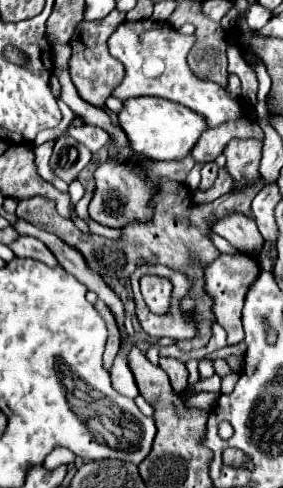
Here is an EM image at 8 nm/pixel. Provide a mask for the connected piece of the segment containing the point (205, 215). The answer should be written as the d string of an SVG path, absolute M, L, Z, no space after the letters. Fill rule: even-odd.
M163 180L159 186L155 200L155 216L151 222L131 222L127 228L123 228L123 238L119 242L111 242L107 238L95 236L95 234L83 234L71 220L63 218L57 214L55 204L51 204L49 198L35 196L27 200L19 200L17 206L17 216L31 222L33 226L57 234L63 242L73 246L83 254L87 264L95 268L103 278L129 278L133 270L143 262L153 262L153 264L165 264L169 268L177 268L185 274L191 274L195 284L203 284L203 268L205 264L211 264L215 256L219 256L219 250L211 242L209 234L213 232L211 226L229 214L243 214L247 218L255 218L251 212L251 202L257 196L257 192L263 188L263 180L259 184L249 186L245 190L229 192L225 194L225 200L215 200L211 204L195 204L191 200L191 190L185 190L185 184Z

